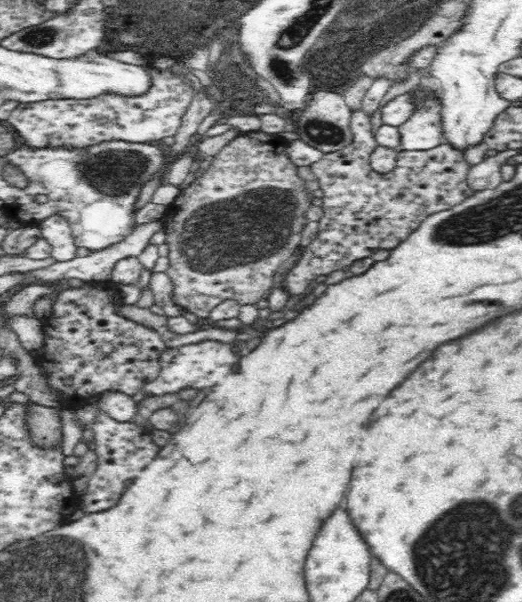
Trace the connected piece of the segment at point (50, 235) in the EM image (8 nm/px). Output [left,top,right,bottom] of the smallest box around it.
[37,213,77,261]

